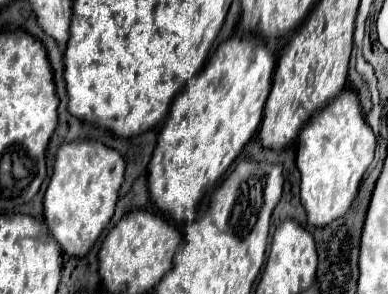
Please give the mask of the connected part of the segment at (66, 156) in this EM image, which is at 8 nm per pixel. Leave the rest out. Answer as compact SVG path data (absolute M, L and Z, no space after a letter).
M85 139L61 143L53 163L53 175L45 191L45 223L67 255L83 257L93 247L105 225L111 221L117 193L123 183L123 157L101 141Z

